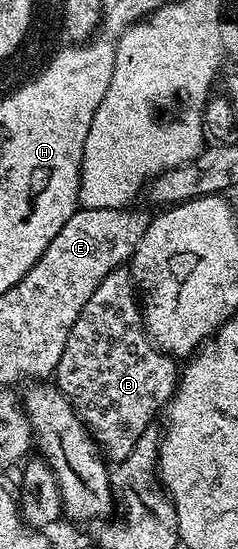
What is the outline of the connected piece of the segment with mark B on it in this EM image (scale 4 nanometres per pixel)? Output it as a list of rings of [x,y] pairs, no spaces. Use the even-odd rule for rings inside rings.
[[[121,266],[98,282],[98,290],[94,290],[94,294],[90,294],[90,302],[82,306],[78,322],[70,326],[70,338],[66,338],[66,350],[62,350],[62,358],[58,358],[54,383],[72,401],[73,409],[94,433],[103,451],[109,457],[112,455],[113,461],[119,462],[128,457],[130,450],[134,450],[138,438],[153,427],[152,419],[167,409],[178,383],[176,364],[177,361],[157,348],[148,335],[142,304],[138,299],[138,285],[132,280],[131,271]]]

